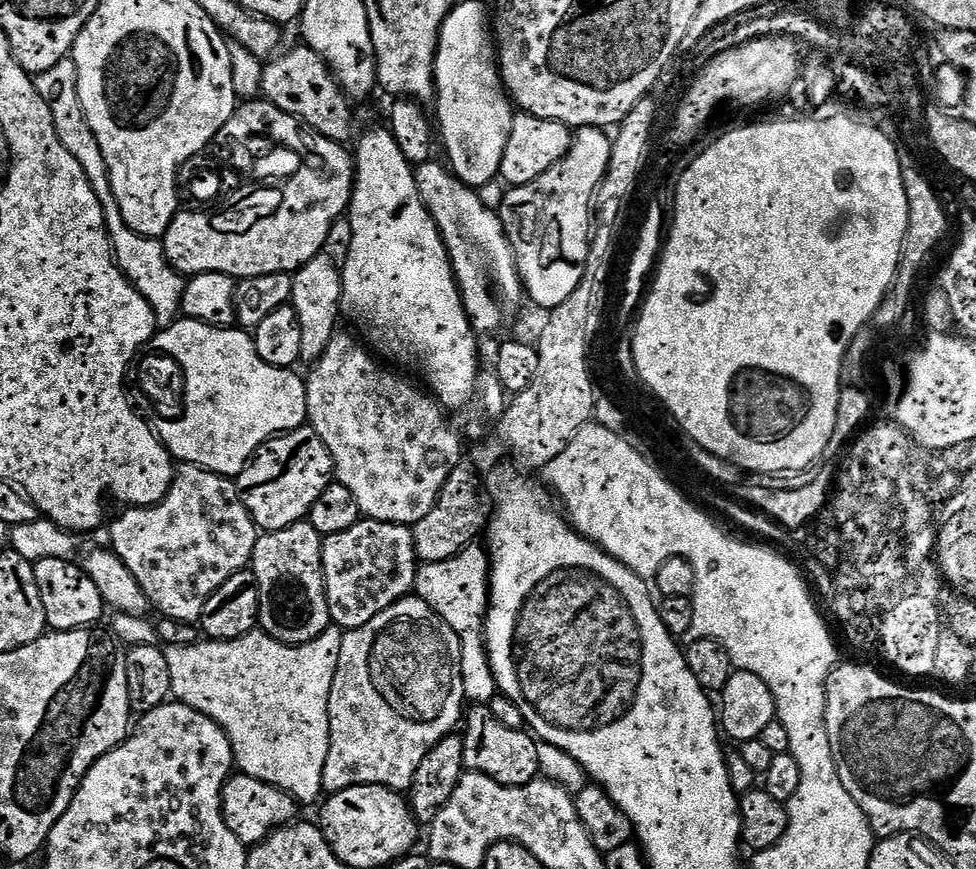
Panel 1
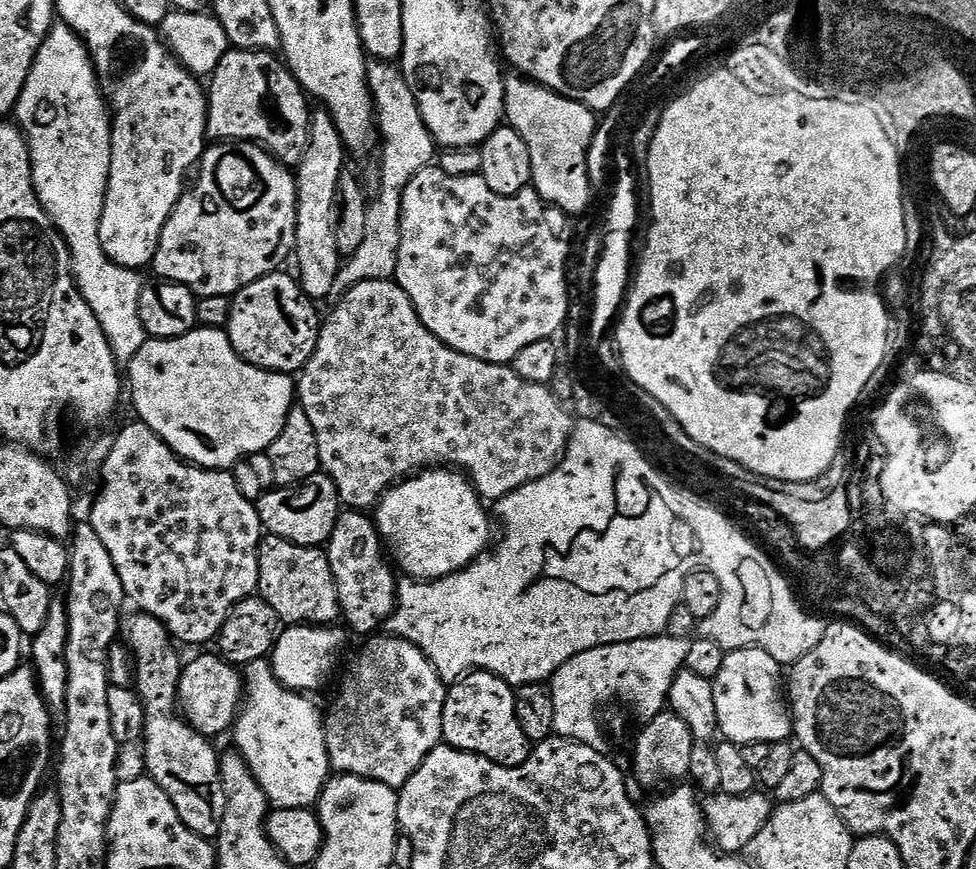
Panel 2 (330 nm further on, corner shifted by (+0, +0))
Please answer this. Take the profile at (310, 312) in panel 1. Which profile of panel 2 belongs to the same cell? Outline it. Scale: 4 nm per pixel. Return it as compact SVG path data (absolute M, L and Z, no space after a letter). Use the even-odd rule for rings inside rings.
M327 110L313 111L308 126L308 147L304 150L296 177L296 247L294 261L300 267L298 279L304 293L314 302L329 299L334 290L334 278L338 278L338 270L342 257L338 250L338 241L334 238L336 225L336 191L338 178L345 171L344 156L346 149L338 134L338 126L332 121Z

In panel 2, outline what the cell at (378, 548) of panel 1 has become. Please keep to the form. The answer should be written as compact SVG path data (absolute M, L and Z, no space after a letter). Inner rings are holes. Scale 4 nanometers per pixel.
M360 510L341 511L326 551L338 590L343 623L361 632L364 638L379 633L396 609L398 576L386 555L386 545L380 539L375 519Z

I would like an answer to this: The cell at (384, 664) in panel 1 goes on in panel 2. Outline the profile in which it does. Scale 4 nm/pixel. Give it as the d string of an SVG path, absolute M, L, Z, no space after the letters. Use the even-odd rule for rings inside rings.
M376 634L363 641L364 649L352 660L340 693L326 708L324 733L328 763L337 773L345 776L361 776L374 782L382 782L394 789L401 789L412 777L414 770L426 762L426 758L441 747L444 739L442 710L448 693L446 681L436 673L436 667L414 646L401 636Z

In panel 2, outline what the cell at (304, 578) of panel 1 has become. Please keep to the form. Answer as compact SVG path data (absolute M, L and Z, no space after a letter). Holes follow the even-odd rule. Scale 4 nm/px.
M265 535L260 541L258 574L258 594L270 606L274 606L274 614L278 614L285 625L332 626L341 619L338 590L327 551L323 547L307 548L277 536Z

